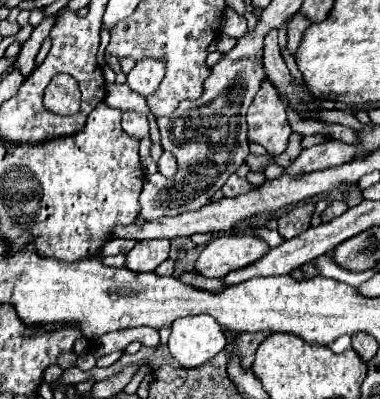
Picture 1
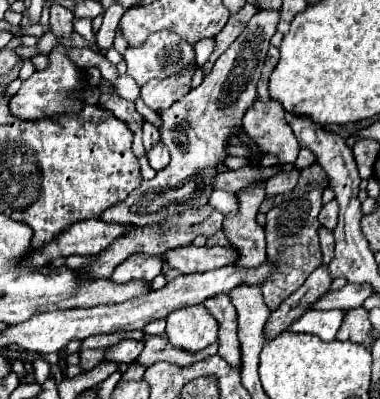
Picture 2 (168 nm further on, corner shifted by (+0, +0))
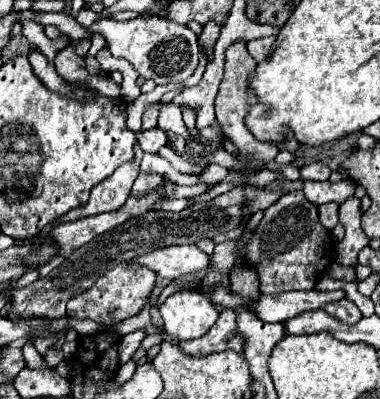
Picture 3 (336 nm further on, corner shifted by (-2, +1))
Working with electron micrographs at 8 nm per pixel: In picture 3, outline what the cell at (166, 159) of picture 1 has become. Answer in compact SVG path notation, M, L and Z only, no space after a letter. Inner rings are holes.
M158 127L140 133L138 139L140 139L140 147L142 147L142 151L152 153L152 155L158 155L158 151L160 151L162 147L168 145L168 137L166 137L166 133L164 133L162 129L158 129Z

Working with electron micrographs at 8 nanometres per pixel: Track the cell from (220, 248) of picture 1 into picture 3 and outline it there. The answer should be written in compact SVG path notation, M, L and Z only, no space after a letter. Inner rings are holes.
M172 245L156 249L148 255L134 259L140 265L156 271L160 277L178 279L188 273L200 273L210 267L210 257L196 245Z

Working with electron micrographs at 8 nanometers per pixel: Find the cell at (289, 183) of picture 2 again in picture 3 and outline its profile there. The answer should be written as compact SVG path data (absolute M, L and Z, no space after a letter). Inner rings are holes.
M310 163L300 169L300 177L304 181L314 179L314 181L326 181L330 177L330 169L324 163Z

